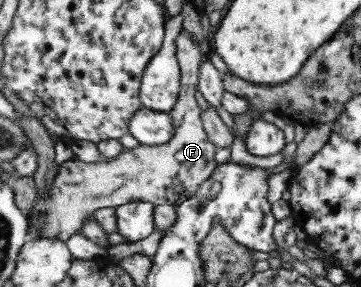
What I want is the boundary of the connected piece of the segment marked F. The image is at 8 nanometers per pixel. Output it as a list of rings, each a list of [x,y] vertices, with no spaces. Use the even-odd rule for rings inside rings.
[[[185,32],[178,38],[177,48],[182,71],[182,86],[180,99],[177,100],[176,108],[170,113],[173,117],[173,124],[176,125],[173,139],[165,145],[139,144],[132,149],[125,149],[121,155],[106,161],[85,163],[85,161],[73,157],[73,159],[61,164],[60,172],[51,186],[49,197],[38,196],[34,209],[28,211],[29,221],[30,217],[33,217],[37,227],[41,227],[41,231],[43,231],[43,238],[57,238],[67,242],[67,239],[71,239],[75,233],[79,233],[84,228],[85,221],[89,221],[91,217],[94,218],[96,211],[105,207],[119,208],[136,201],[155,205],[181,205],[181,203],[191,199],[197,193],[197,189],[213,175],[213,171],[217,169],[218,165],[217,147],[204,128],[201,107],[197,101],[201,65],[208,56],[208,50],[206,50],[205,44],[198,43],[196,39]]]

